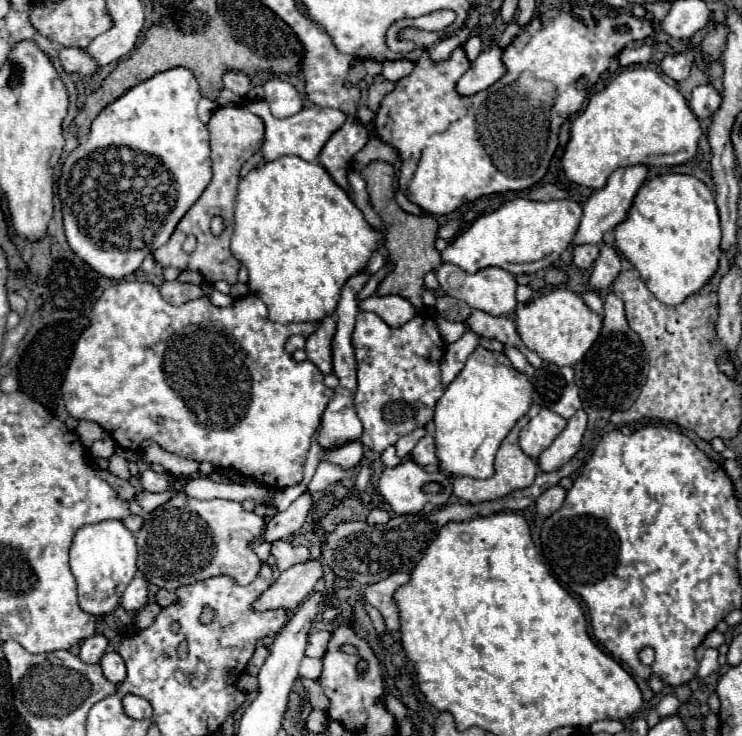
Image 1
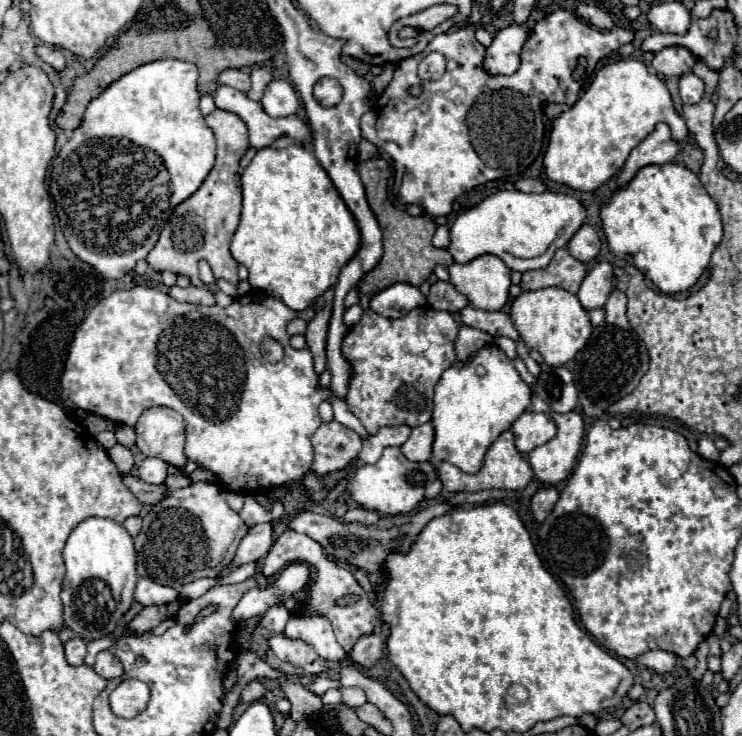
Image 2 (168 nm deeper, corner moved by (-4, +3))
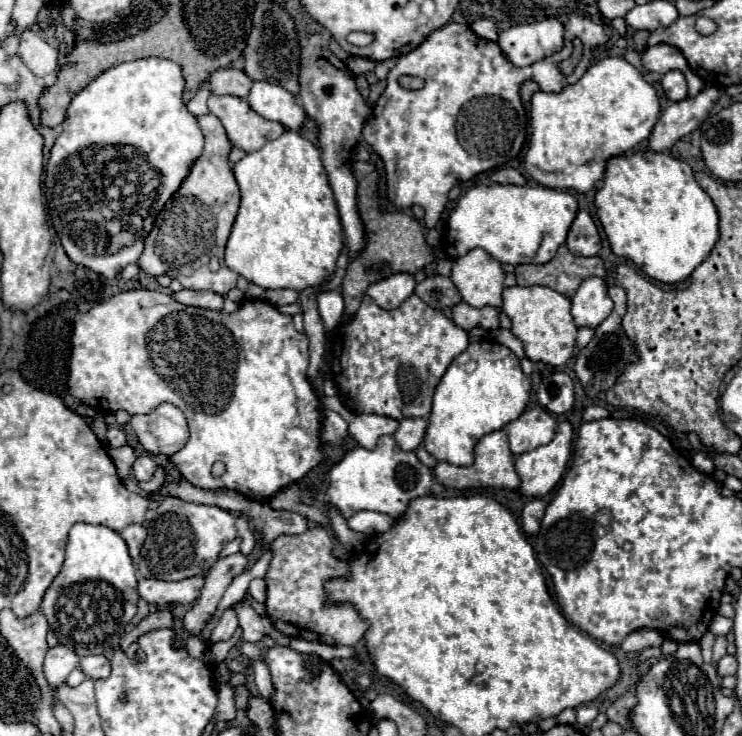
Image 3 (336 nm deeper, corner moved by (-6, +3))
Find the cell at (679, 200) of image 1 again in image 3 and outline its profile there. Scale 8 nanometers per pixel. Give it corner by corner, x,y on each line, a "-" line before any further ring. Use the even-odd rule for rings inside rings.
665,152
611,158
595,206
611,250
633,260
649,278
665,284
685,282
719,240
719,214
713,200
697,184
689,164

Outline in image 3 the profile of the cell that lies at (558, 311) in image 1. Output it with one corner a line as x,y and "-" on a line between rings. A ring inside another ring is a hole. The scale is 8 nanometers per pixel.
513,286
503,290
503,308
501,308
513,328
511,332
523,342
525,354
533,362
545,362
549,366
565,364
577,348
577,326
571,316
571,300
547,286

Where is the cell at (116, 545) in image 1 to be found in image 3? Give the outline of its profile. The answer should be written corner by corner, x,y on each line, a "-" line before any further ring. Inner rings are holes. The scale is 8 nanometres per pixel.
75,524
69,530
69,540
65,548
65,564
53,584
49,586
47,594
43,596
41,610
49,620
51,630
59,636
59,642
71,650
75,650
81,658
91,654
103,654
111,658
111,654
119,648
119,640
125,634
125,626
137,612
137,574
133,560
129,556
127,544
123,542
121,534
95,524

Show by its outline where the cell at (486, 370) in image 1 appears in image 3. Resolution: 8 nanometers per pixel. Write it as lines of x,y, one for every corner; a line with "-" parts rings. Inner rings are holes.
475,342
469,344
469,348
457,356
451,366
447,368
445,376
435,388
433,394
433,410
429,416
429,428
423,440
423,446
427,448
429,454
433,454
437,460
451,462
453,466
471,466
471,454
475,452
475,442
483,438
483,434
489,434
491,430
501,430
515,418
523,414
529,402
529,392
531,392
531,376
523,374
519,366
519,358
505,346
497,342
-
475,364
475,370
469,366

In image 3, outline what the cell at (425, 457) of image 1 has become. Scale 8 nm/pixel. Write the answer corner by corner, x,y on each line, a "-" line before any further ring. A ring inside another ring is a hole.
405,418
399,422
399,428
395,432
395,440
401,450
415,452
427,432
427,420
425,418

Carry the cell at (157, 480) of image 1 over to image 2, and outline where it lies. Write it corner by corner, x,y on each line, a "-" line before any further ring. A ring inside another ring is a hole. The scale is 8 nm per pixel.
145,458
137,466
139,478
149,484
163,484
167,478
167,464
161,458

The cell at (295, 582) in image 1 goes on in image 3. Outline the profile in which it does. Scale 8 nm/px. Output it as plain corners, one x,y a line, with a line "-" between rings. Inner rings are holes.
233,608
225,610
225,614
223,614
221,622
217,624
217,628
215,628
215,630
213,630
213,634
211,634
211,640
213,640
213,642
229,640
229,638
235,634
237,626
239,626
239,620
235,618
235,610
233,610

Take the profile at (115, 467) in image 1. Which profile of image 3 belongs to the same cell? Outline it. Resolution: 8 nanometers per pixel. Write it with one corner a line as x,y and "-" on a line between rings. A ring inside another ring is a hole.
125,444
125,446
119,446
119,448
107,448
107,454
113,458
113,462
115,462
115,466
117,466
117,474
119,474
119,478
121,480
127,480
129,478
129,474
131,474
131,468
133,468
133,464
135,464
135,452
133,452
133,448
129,446
129,444

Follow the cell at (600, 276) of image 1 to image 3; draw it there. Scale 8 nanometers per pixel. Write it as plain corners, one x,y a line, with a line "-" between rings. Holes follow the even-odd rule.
591,276
581,282
577,294
571,300
571,314
577,326
599,326
613,310
613,302
607,294
607,280
599,276

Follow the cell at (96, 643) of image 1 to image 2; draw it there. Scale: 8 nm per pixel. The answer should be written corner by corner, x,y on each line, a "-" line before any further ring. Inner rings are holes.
73,638
73,640
67,640
63,644
65,648
65,658
71,666
81,666
83,664
83,658
87,654
87,644
81,640
81,638

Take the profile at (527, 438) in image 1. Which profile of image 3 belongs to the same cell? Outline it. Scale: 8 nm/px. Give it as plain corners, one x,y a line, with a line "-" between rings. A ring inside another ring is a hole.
541,406
525,410
517,420
509,422
505,428
511,452
519,456
523,452
545,446
555,436
555,428
557,428
555,418

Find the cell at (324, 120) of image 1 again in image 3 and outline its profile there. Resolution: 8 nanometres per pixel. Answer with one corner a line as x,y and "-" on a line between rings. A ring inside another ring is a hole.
209,96
209,112
215,114
235,148
241,148
245,152
259,150
265,142
279,138
283,130
287,130
281,122
265,120
263,116
255,114
247,100
237,96

